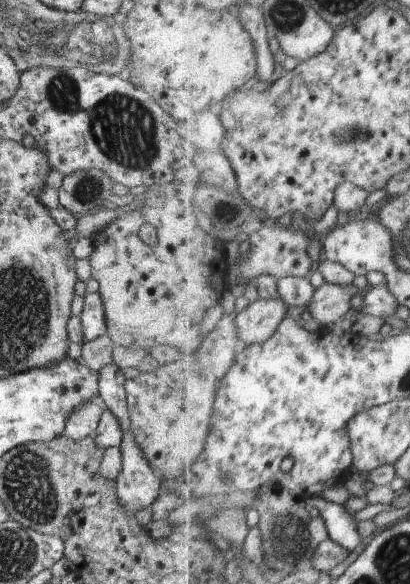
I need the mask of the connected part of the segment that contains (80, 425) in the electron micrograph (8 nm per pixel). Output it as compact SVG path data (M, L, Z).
M98 400L75 407L75 410L69 413L59 437L75 442L93 436L101 413L103 413L103 406Z

